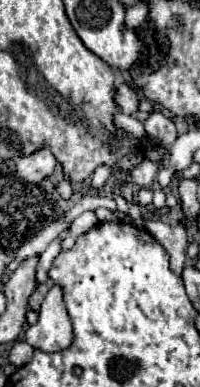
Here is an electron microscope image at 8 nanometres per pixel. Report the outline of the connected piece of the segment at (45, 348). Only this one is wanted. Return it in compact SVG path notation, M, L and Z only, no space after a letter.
M54 286L40 306L38 322L28 326L26 342L42 352L62 352L72 344L72 338L72 322L64 306L62 290Z

